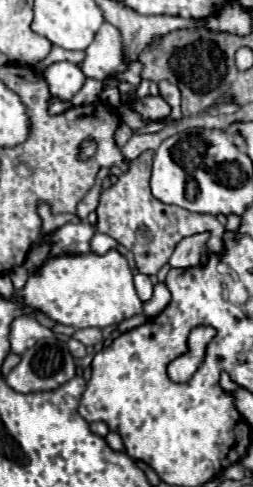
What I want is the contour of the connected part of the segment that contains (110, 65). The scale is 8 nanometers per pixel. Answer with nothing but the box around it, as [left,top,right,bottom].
[81,23,141,87]

